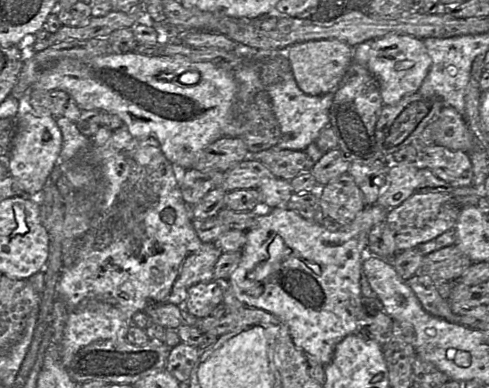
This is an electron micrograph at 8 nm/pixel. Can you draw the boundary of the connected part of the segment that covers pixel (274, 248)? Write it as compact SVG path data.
M378 204L366 206L351 223L346 226L339 227L335 231L330 231L322 224L308 221L285 207L261 209L255 218L255 226L246 231L247 240L245 245L240 250L241 259L237 268L232 272L227 282L229 282L235 297L241 303L243 303L246 307L264 310L283 321L289 329L295 346L307 357L316 360L323 366L326 366L333 358L336 345L346 336L355 334L357 331L358 305L363 296L361 292L362 264L363 260L368 255L367 246L369 241L369 233L375 225L385 221L387 213L388 209Z

